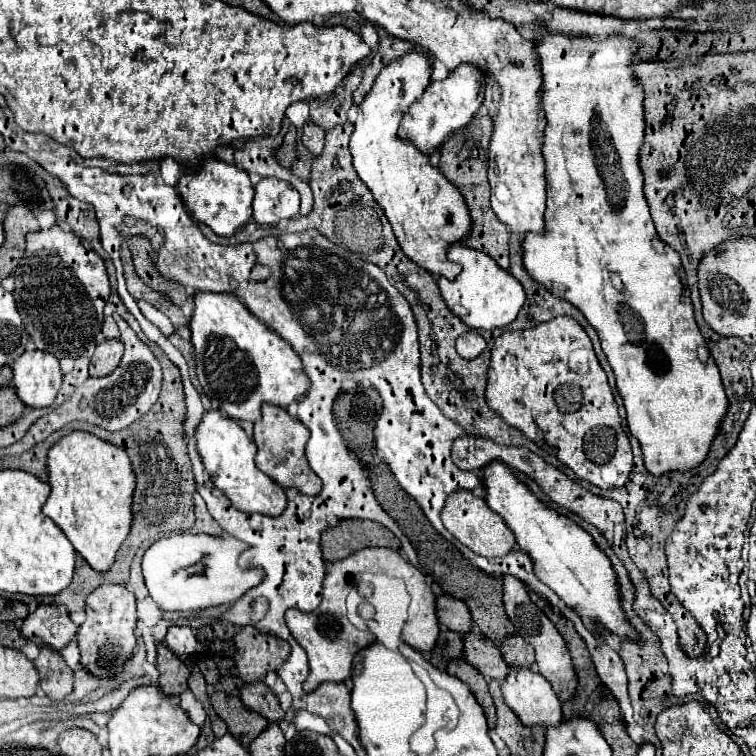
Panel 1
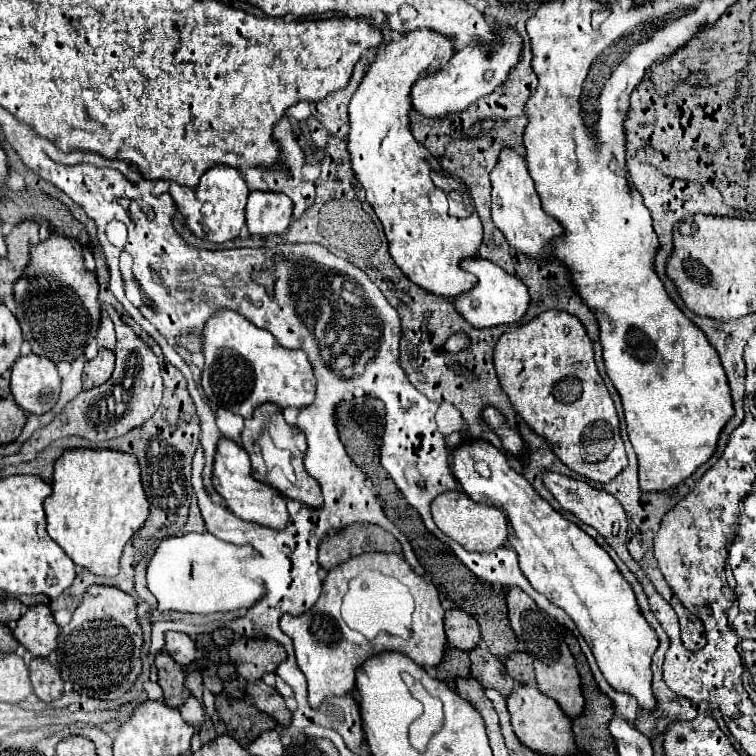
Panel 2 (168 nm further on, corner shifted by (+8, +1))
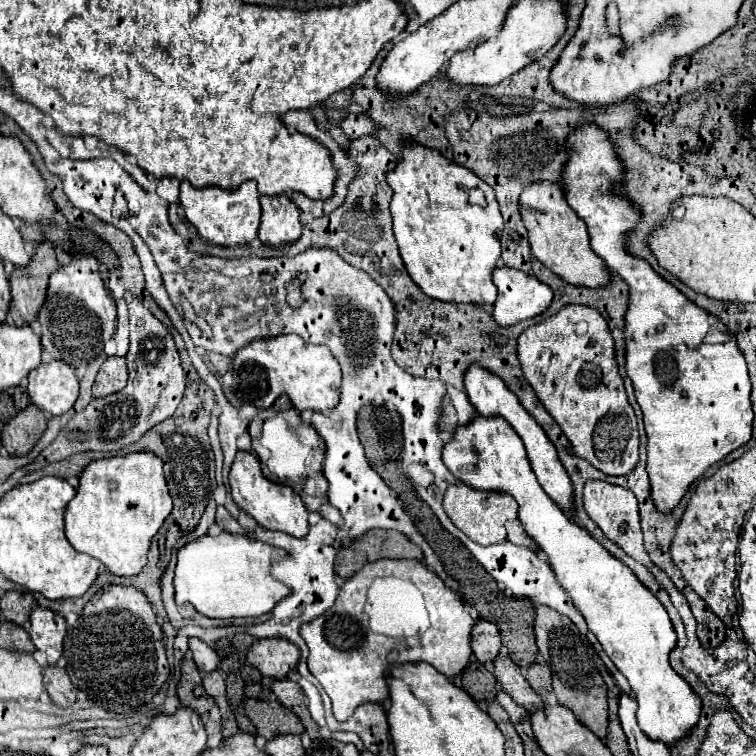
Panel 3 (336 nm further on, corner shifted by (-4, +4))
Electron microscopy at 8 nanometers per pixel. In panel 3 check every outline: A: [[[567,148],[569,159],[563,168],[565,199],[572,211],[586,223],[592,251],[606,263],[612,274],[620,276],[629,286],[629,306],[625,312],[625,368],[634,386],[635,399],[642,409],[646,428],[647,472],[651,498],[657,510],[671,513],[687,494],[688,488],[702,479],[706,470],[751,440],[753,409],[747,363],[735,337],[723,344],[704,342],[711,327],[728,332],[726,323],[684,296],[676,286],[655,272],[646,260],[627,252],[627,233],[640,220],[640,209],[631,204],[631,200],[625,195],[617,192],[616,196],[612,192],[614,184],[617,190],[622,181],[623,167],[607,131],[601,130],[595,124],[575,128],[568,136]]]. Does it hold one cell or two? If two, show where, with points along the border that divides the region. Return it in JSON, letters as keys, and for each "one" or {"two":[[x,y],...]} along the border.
{"A":"one"}

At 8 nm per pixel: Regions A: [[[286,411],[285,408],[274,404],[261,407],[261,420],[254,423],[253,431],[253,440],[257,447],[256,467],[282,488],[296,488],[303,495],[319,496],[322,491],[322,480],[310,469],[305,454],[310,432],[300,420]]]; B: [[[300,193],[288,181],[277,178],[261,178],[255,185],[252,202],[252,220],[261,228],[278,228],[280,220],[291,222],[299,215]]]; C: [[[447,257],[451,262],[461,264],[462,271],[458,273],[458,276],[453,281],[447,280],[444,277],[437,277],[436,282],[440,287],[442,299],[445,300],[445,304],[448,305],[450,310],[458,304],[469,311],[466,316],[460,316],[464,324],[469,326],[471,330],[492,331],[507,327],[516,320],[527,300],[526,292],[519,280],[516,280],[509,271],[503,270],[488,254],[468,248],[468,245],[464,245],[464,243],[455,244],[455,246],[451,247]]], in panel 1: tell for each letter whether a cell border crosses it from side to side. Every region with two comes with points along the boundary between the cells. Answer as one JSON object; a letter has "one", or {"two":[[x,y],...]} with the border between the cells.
{"A":"one","B":"one","C":"one"}

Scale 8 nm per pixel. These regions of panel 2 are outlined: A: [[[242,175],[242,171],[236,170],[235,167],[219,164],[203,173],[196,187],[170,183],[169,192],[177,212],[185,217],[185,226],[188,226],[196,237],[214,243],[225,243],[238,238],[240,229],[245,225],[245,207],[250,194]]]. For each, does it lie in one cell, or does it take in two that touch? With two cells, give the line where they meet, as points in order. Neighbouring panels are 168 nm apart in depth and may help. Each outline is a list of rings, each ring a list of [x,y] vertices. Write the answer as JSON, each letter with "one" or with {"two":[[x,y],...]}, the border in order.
{"A":"one"}

